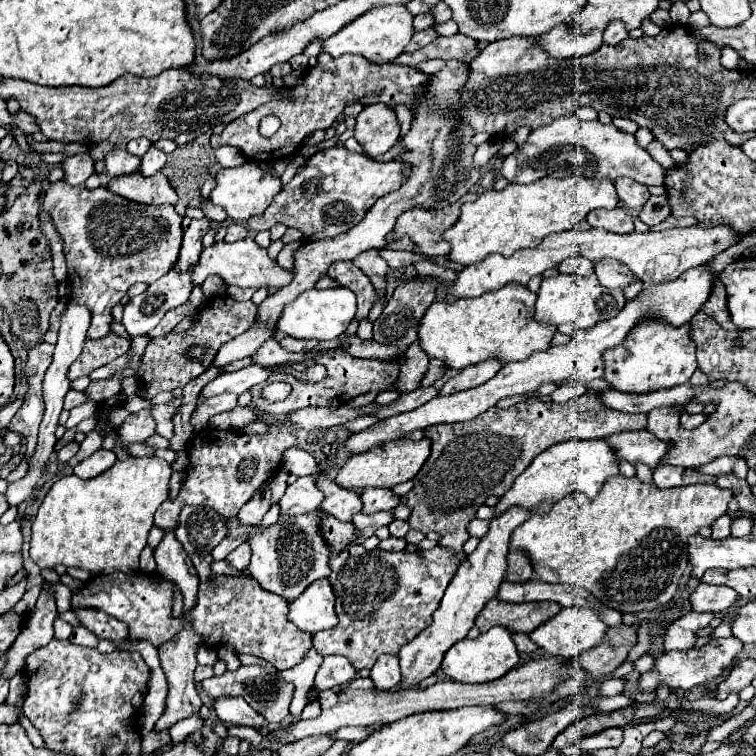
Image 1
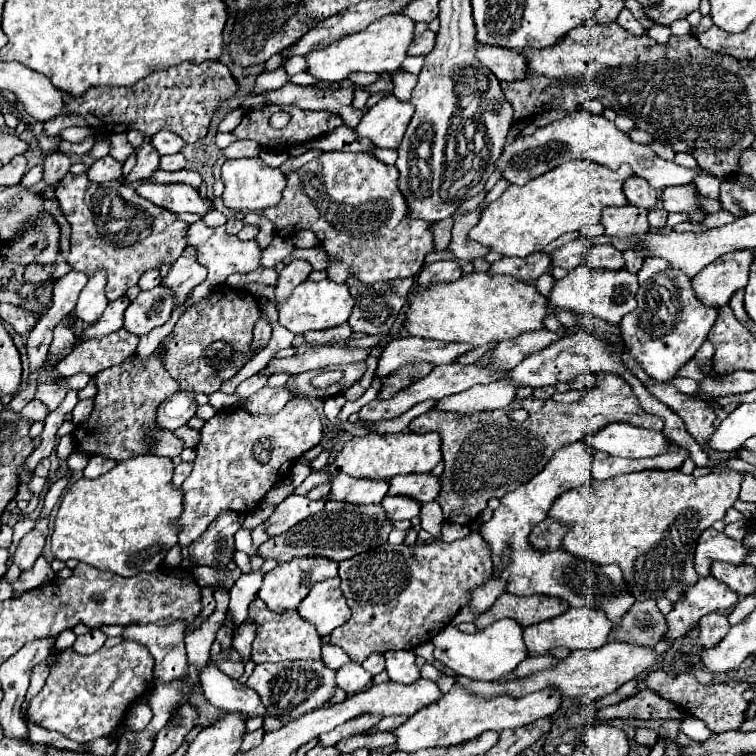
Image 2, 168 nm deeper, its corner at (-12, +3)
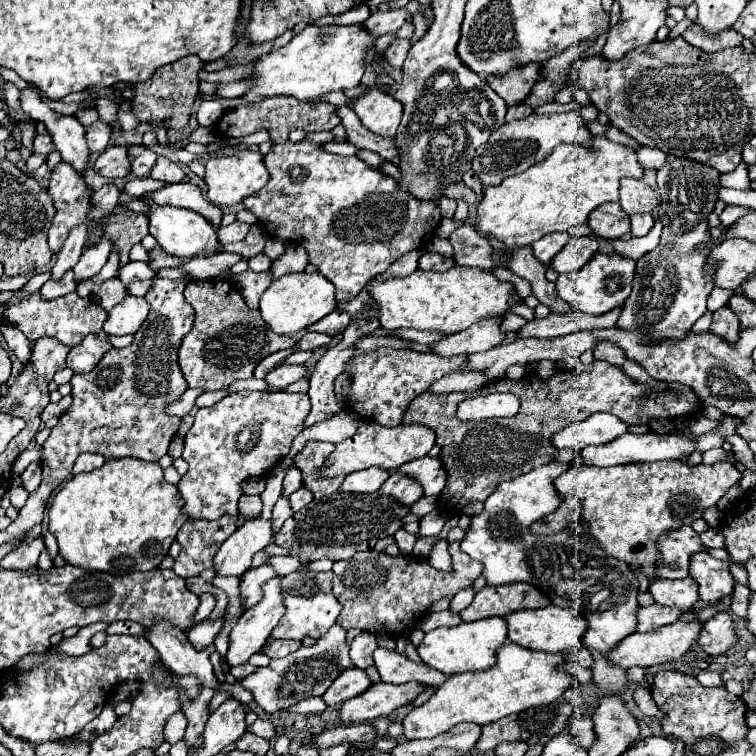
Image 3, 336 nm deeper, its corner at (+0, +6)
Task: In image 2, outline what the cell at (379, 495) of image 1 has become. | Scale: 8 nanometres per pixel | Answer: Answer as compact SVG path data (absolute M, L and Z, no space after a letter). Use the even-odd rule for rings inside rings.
M430 472L424 474L400 474L390 480L388 494L406 494L418 502L434 502L440 494L440 478Z

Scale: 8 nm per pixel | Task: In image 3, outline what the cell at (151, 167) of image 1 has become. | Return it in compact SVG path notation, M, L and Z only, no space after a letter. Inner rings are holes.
M158 155L156 167L152 167L150 177L152 177L152 179L166 181L166 183L180 183L182 177L184 177L184 171L182 171L174 161L170 161L168 157Z

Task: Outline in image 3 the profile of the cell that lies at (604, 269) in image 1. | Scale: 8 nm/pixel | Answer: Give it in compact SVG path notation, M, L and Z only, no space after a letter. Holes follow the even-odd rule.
M578 237L572 239L554 259L552 259L552 269L558 273L572 273L586 265L594 255L598 253L598 241L590 237Z

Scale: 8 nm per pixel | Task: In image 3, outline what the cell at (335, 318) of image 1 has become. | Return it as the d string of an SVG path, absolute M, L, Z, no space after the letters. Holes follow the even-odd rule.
M290 273L284 275L262 293L260 297L260 313L266 325L278 335L294 335L296 331L306 329L308 325L320 321L328 313L336 309L334 285L320 273Z

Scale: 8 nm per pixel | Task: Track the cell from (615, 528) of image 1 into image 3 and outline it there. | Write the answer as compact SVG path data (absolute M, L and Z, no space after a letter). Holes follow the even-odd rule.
M656 461L606 469L592 465L570 467L554 481L554 487L560 499L578 497L582 501L586 535L594 539L594 547L602 547L608 555L624 561L632 573L644 573L648 581L654 581L656 561L660 559L658 537L692 525L692 521L700 519L708 507L714 507L740 477L742 473L728 461L696 467L682 461Z

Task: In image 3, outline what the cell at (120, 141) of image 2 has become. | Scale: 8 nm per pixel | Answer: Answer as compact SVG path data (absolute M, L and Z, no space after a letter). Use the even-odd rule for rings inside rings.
M92 123L86 129L86 139L88 139L90 153L102 153L108 147L108 141L110 141L110 125Z

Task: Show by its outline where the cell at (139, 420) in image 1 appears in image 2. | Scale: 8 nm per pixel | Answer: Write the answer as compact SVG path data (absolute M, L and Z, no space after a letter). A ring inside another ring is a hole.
M180 390L180 394L174 394L172 398L168 398L168 402L160 404L158 426L164 430L176 430L188 424L188 420L196 414L196 408L198 404L194 400L194 392Z

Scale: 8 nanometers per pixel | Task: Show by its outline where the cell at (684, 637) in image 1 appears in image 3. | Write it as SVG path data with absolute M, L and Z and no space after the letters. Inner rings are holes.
M724 611L716 613L710 617L698 635L698 645L708 653L708 655L720 655L724 653L730 645L738 641L738 635L732 629L732 619Z

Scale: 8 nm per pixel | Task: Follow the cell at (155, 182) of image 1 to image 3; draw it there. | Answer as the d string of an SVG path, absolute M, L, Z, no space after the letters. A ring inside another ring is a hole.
M172 183L172 185L166 185L158 191L150 191L144 197L158 203L158 205L192 209L192 211L200 213L202 217L206 217L214 227L218 227L220 221L222 221L220 207L208 203L208 199L202 197L200 187L196 187L192 183Z

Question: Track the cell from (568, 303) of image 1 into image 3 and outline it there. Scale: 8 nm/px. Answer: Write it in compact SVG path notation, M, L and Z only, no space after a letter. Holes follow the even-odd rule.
M598 253L582 269L578 269L574 273L560 273L556 279L556 291L572 307L576 307L588 315L604 315L606 311L622 307L624 299L630 295L634 265L636 265L634 259L622 257L618 253L614 253L612 257Z

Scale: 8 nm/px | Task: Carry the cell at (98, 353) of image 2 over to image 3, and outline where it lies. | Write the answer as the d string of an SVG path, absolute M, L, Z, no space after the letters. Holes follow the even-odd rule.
M104 331L88 335L80 345L70 349L66 357L66 367L70 367L74 373L88 373L98 365L108 349L112 349L112 343Z

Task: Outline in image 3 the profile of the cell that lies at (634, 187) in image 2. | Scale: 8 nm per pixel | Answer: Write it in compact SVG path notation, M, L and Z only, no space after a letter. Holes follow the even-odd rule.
M624 177L620 179L620 205L628 215L650 213L658 205L658 195L642 179Z

